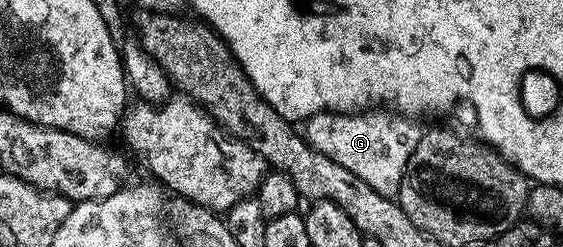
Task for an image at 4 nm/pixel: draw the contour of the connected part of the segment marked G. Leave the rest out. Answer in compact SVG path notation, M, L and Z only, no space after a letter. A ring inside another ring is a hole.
M396 111L364 113L317 113L303 125L305 142L315 151L327 155L339 167L347 167L351 175L363 179L367 187L379 191L381 197L396 198L407 163L423 132L416 120Z

